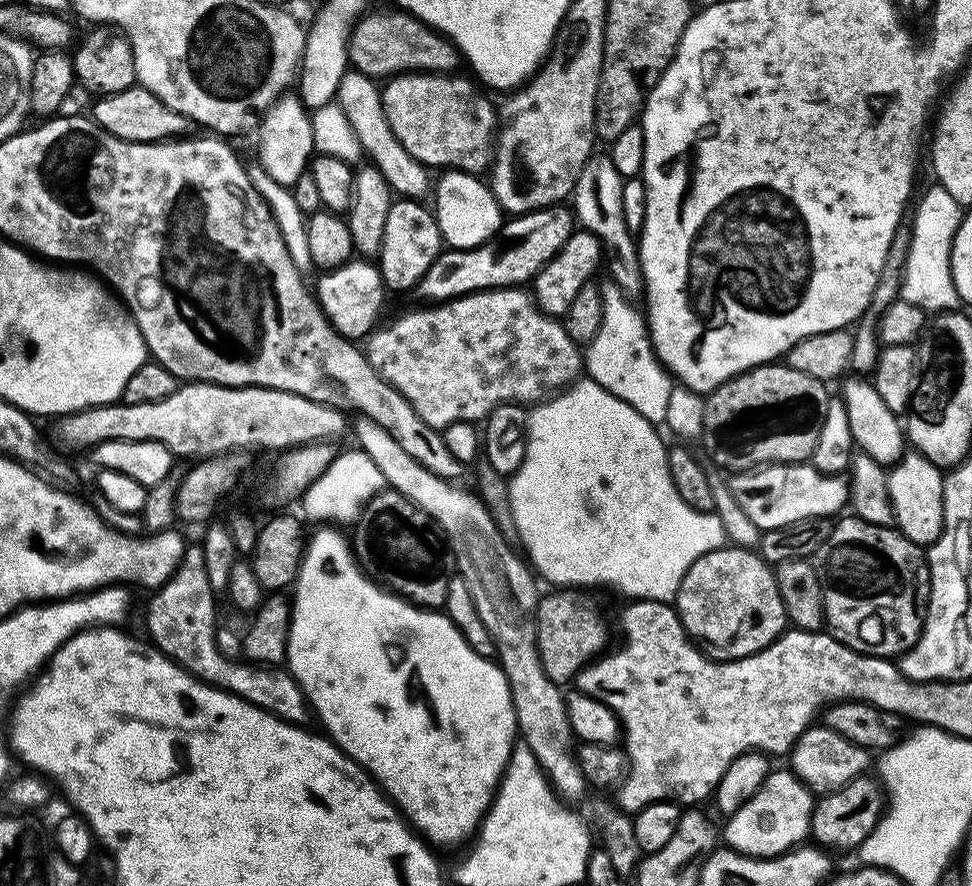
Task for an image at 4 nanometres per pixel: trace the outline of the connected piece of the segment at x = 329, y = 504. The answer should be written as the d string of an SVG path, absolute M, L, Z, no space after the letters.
M361 450L354 452L337 453L327 468L313 483L311 483L302 495L304 512L316 522L327 522L332 526L355 525L359 521L360 513L364 511L364 505L371 496L385 489L386 483L382 472L372 463L370 457Z

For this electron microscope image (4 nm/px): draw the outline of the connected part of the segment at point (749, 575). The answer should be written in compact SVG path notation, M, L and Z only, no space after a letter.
M739 546L708 552L688 567L674 601L679 623L696 640L704 640L720 628L720 636L732 640L740 650L756 650L773 641L786 628L784 604L776 588L773 569Z

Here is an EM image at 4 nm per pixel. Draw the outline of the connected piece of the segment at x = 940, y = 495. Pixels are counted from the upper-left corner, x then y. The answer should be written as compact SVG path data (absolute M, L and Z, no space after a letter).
M904 454L887 469L888 497L895 527L912 544L930 546L940 536L944 524L945 473L919 454Z

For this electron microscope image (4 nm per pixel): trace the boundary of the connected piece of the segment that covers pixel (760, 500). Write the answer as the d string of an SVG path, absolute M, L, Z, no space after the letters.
M806 462L763 465L758 469L733 473L727 479L727 485L742 514L746 514L746 518L750 518L750 522L754 522L754 526L764 534L776 532L779 528L791 529L803 520L815 522L835 517L836 508L848 504L845 479L838 474L823 474Z

